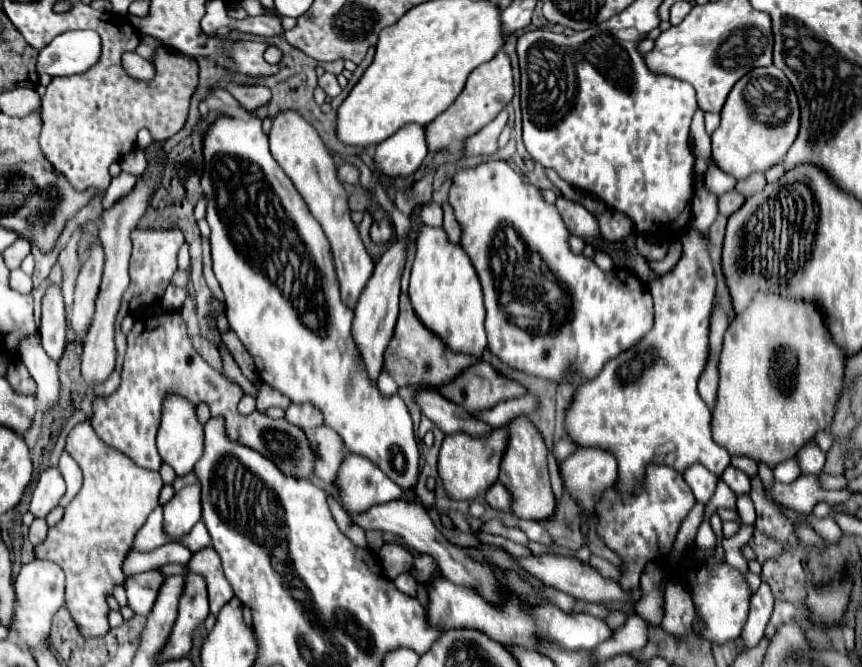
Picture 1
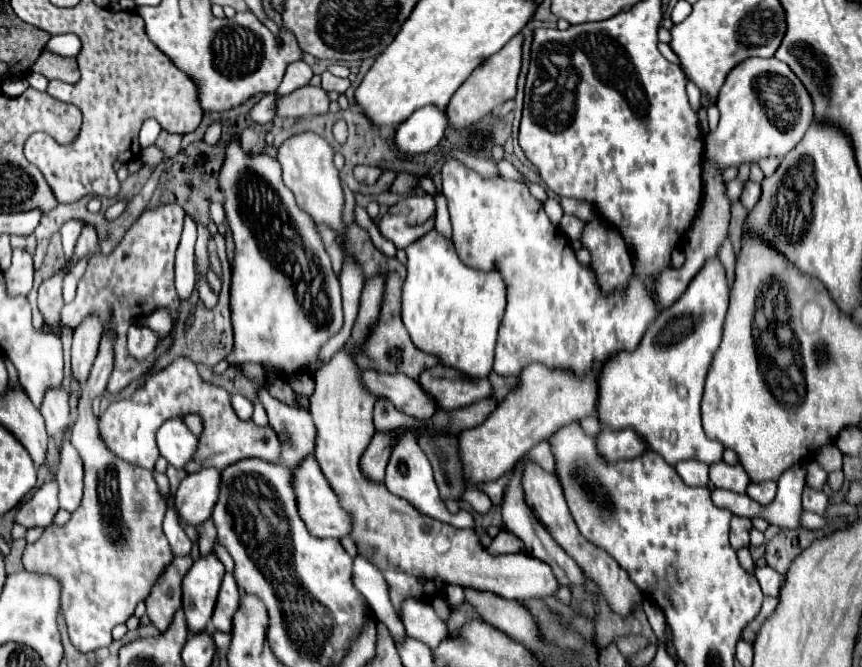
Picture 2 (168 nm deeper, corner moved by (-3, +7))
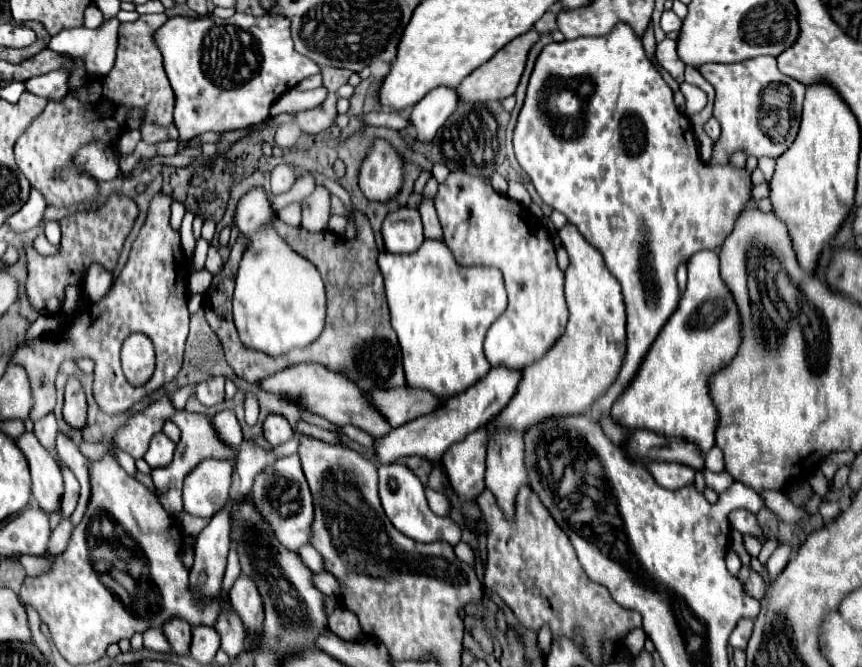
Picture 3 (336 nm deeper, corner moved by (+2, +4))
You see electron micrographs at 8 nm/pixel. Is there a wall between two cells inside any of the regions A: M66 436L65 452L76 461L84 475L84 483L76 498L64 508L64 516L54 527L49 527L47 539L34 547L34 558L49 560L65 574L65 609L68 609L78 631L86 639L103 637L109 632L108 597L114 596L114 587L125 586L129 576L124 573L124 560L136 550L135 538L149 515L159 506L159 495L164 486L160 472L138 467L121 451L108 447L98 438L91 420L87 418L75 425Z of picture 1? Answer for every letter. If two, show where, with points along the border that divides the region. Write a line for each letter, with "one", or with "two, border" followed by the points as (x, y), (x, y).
A: one

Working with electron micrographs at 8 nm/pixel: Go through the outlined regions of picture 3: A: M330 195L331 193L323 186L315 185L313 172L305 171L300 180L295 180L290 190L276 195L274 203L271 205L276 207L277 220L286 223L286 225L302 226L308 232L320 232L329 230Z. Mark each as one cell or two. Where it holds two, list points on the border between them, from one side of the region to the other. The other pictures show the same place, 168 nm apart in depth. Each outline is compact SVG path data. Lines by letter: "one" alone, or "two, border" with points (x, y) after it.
A: two, border (277, 213), (291, 202), (297, 202), (301, 207), (301, 225)

